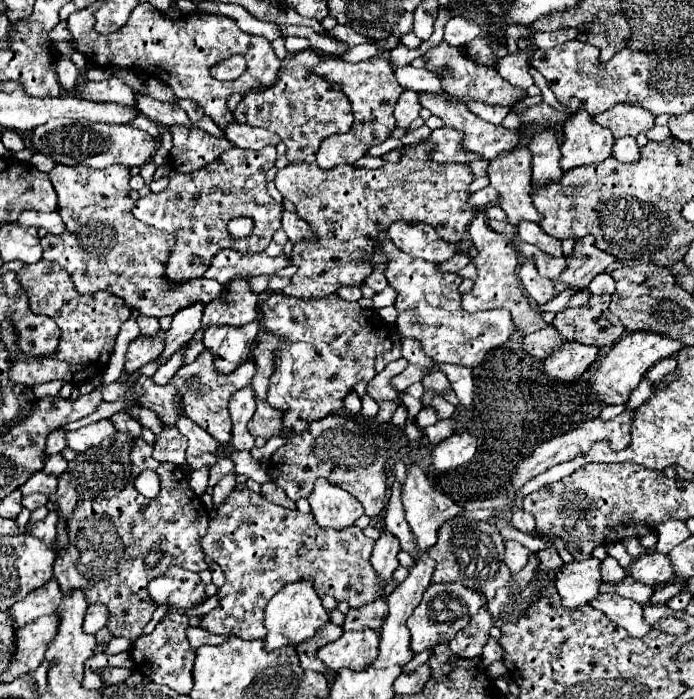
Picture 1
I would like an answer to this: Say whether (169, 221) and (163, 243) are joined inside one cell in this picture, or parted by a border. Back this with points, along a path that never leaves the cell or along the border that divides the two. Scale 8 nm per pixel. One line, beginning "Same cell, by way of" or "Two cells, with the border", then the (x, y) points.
Two cells, with the border (141, 221), (144, 224), (150, 225), (150, 227), (175, 234), (176, 243), (171, 254), (168, 256), (164, 271)

